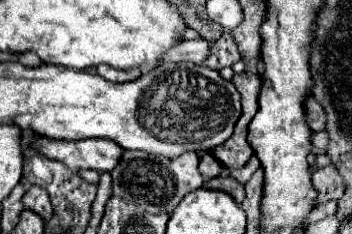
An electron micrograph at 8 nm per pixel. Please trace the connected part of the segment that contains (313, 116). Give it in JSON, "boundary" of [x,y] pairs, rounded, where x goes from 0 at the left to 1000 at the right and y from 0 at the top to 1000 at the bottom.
{"boundary":[[[886,410],[864,427],[864,479],[869,479],[869,530],[886,564],[920,556],[920,470],[909,470],[909,444]]]}

